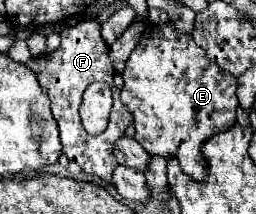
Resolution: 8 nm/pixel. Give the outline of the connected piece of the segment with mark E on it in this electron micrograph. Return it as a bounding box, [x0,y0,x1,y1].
[121,23,237,181]

